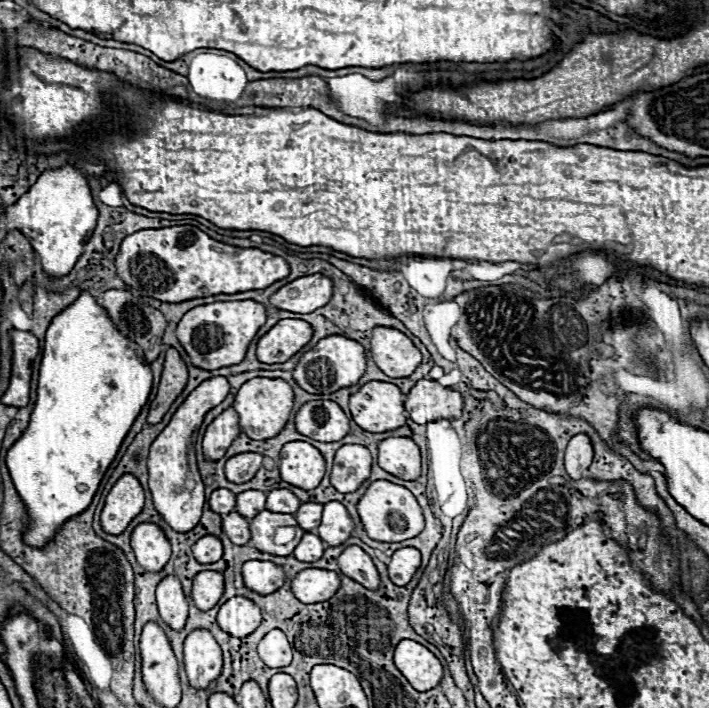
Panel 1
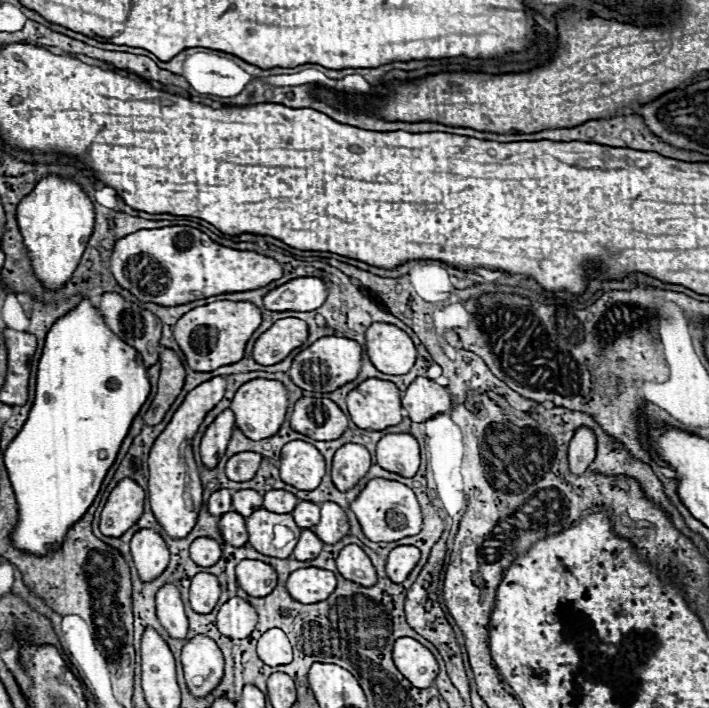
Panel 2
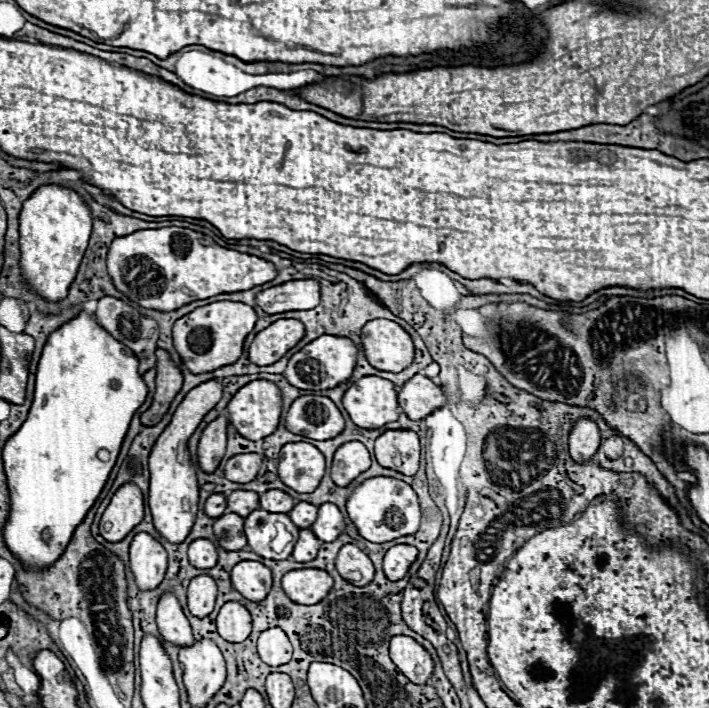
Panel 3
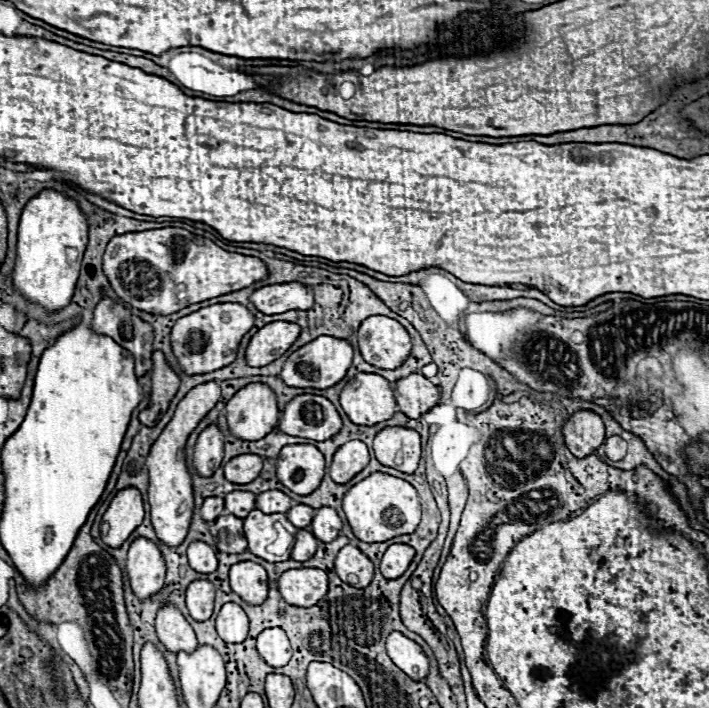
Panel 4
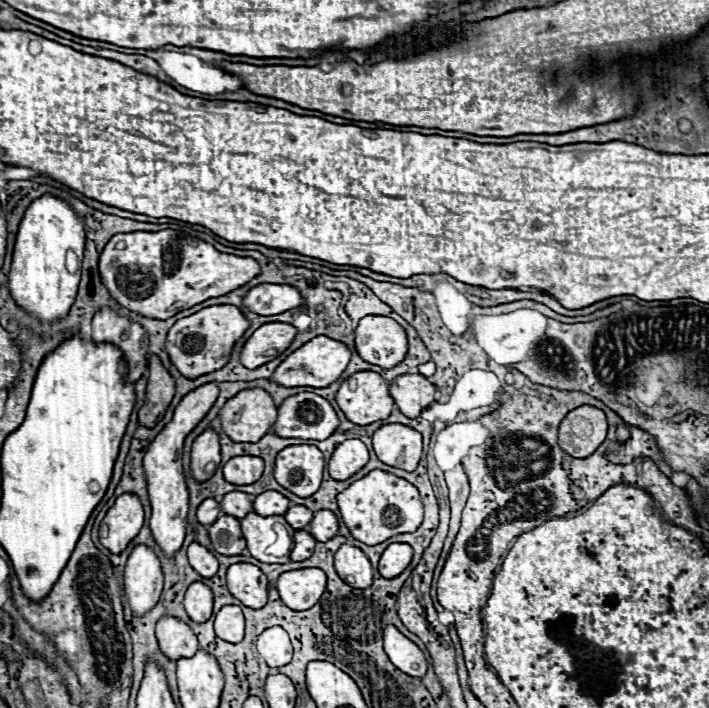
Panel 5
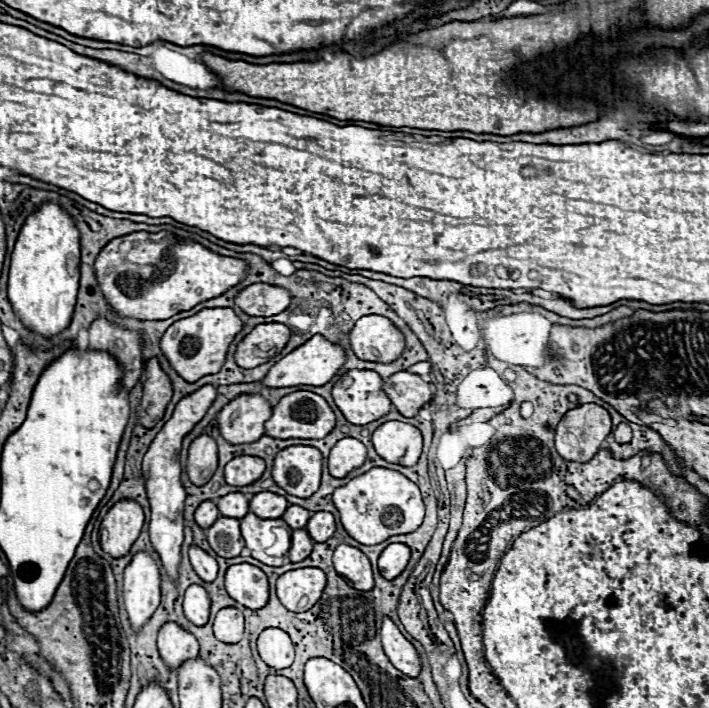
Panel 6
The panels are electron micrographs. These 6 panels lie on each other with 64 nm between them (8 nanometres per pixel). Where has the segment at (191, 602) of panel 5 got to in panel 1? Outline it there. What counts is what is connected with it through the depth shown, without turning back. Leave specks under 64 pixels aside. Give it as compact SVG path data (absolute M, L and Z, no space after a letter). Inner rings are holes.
M198 572L192 584L192 600L202 612L214 608L224 592L224 578L218 572Z

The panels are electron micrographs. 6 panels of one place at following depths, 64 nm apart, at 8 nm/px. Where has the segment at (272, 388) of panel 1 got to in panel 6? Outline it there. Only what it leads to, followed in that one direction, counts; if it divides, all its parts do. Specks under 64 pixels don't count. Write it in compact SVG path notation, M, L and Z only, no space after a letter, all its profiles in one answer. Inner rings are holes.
M242 394L228 402L216 416L218 430L230 444L250 444L264 436L264 422L270 418L272 406L258 394Z

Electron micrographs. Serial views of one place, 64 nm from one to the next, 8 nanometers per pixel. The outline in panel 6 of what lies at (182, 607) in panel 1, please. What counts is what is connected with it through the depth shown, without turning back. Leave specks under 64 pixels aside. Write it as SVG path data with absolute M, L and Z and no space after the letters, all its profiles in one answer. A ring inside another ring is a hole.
M168 622L160 628L158 652L166 668L178 670L184 660L194 660L198 656L198 640L176 622Z

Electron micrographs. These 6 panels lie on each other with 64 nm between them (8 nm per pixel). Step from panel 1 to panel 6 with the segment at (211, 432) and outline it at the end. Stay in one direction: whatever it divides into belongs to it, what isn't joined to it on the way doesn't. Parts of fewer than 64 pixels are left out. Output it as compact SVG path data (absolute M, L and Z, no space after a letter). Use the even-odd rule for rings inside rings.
M202 434L198 436L192 444L190 444L190 450L188 450L188 462L186 462L186 472L188 472L188 478L194 486L204 486L214 470L218 466L218 448L216 448L216 442Z

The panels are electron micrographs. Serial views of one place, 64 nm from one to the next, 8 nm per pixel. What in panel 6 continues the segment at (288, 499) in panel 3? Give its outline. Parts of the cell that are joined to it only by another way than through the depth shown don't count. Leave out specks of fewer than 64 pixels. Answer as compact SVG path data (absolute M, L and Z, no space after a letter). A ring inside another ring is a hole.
M258 492L250 500L250 512L262 520L276 520L284 514L286 508L288 508L286 498L274 492Z

